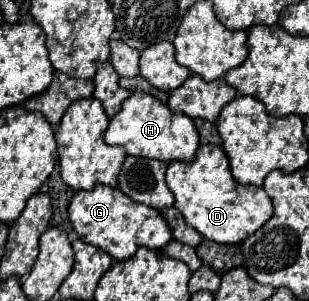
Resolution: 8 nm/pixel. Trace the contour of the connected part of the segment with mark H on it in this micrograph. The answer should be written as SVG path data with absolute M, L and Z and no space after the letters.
M136 91L122 103L120 113L110 119L110 125L104 133L104 141L108 145L124 147L128 155L160 159L170 163L170 161L192 161L200 139L188 115L174 113L156 97Z

